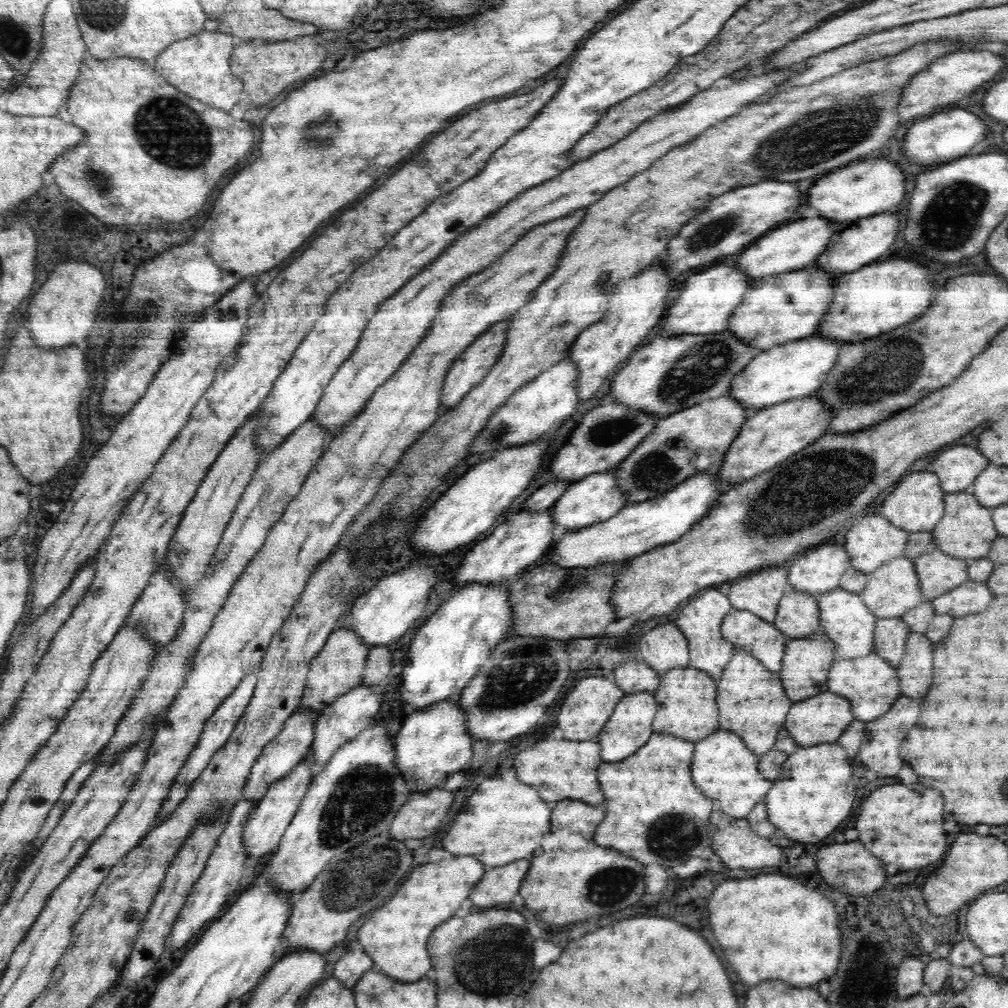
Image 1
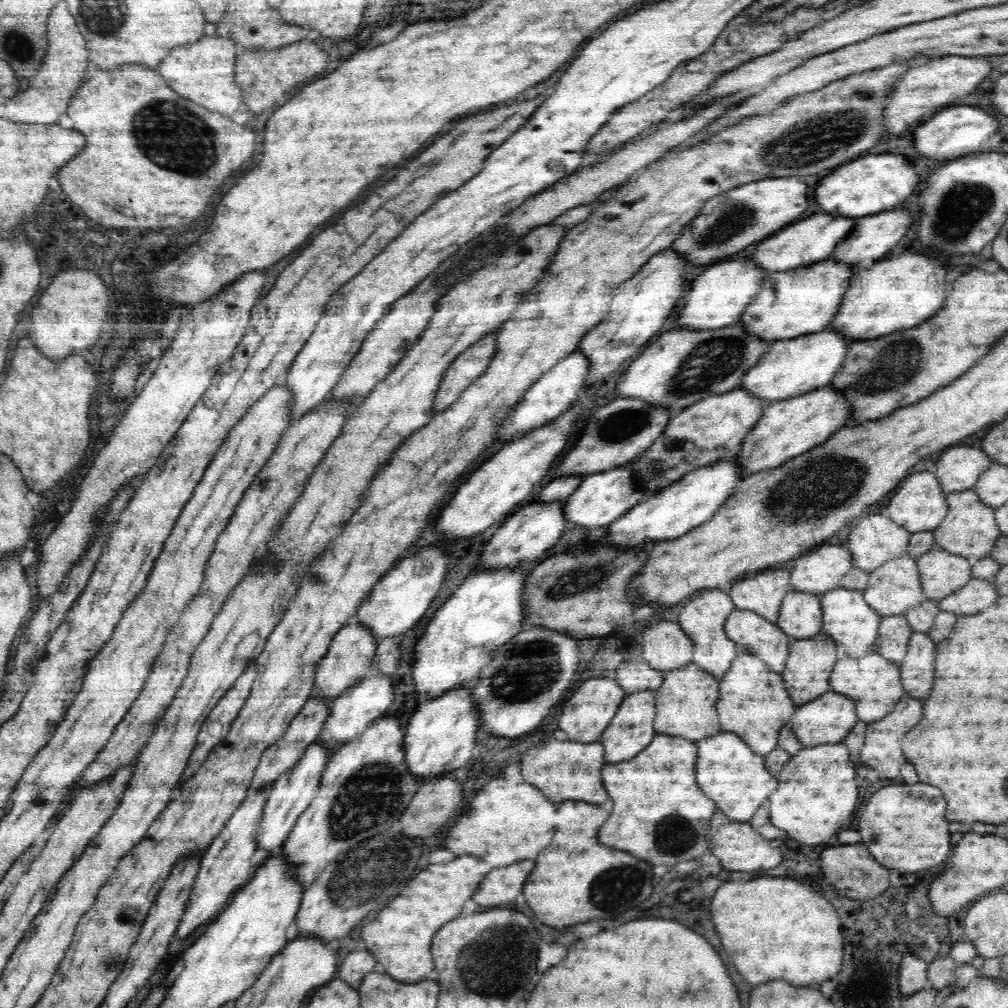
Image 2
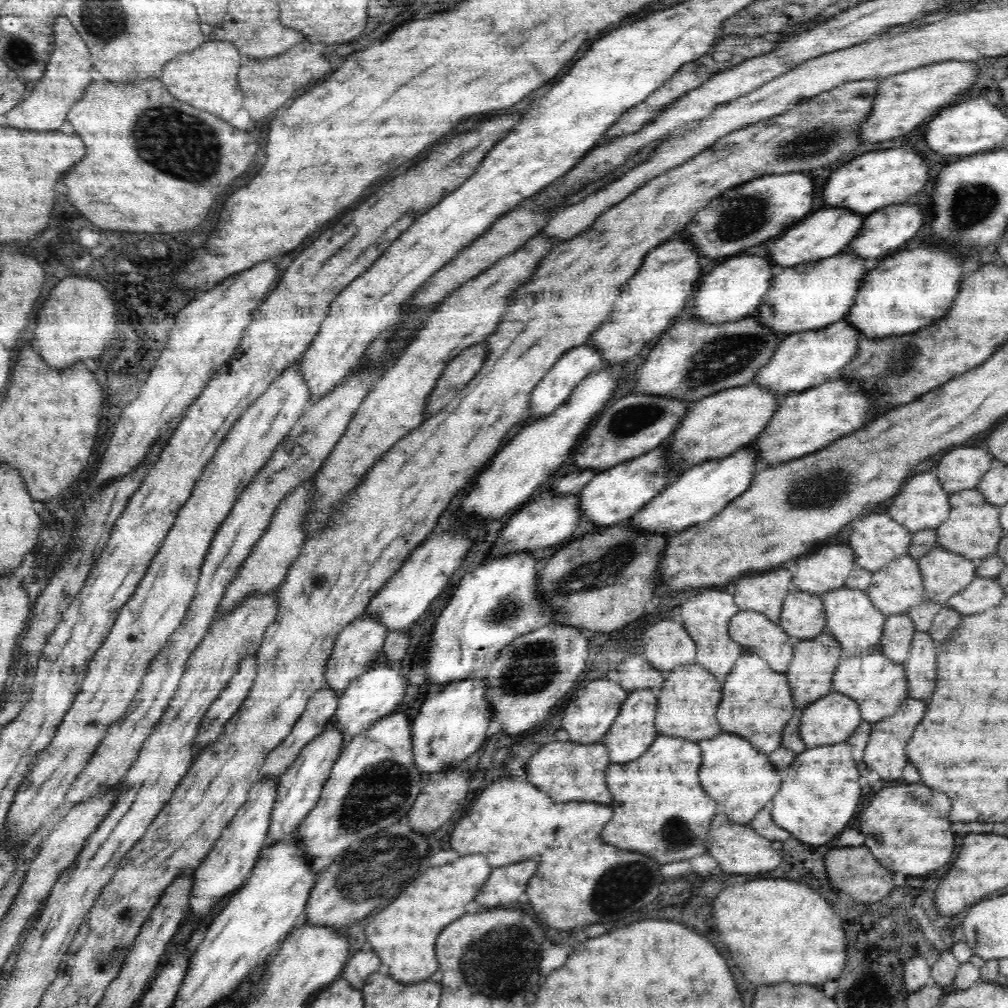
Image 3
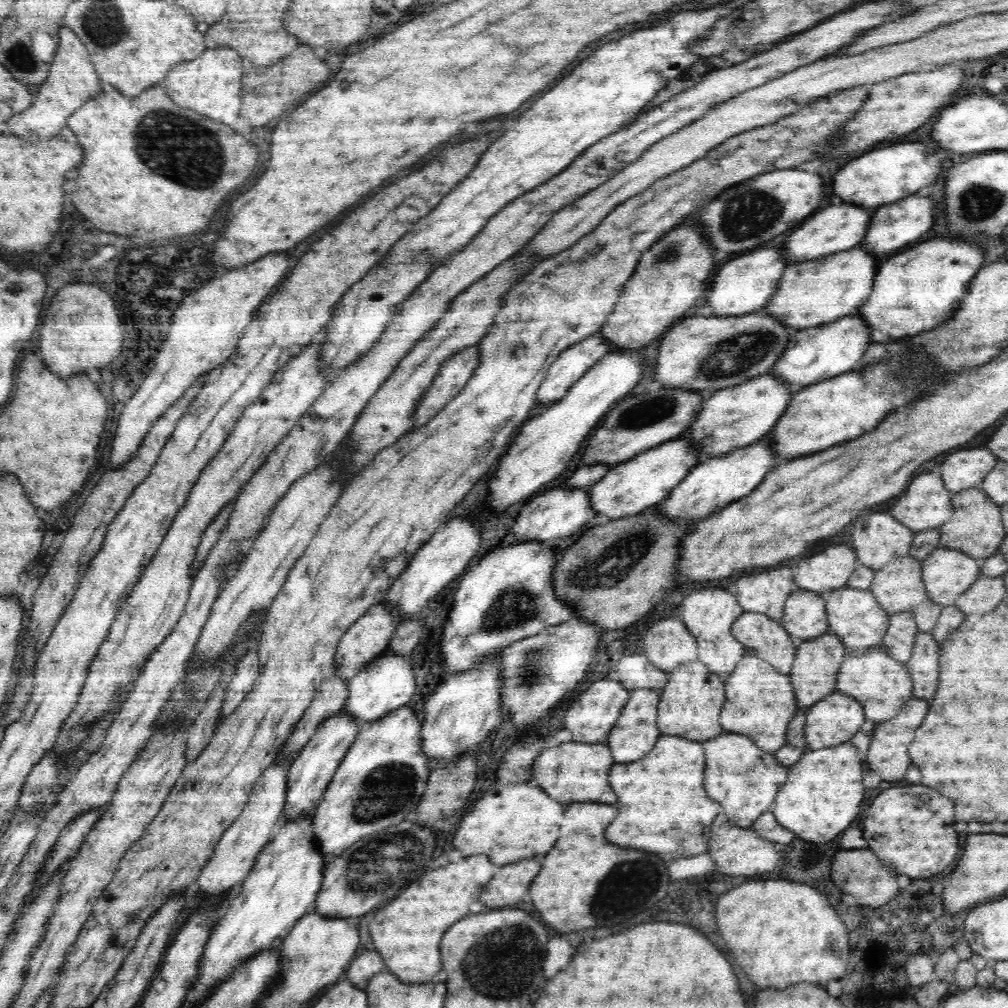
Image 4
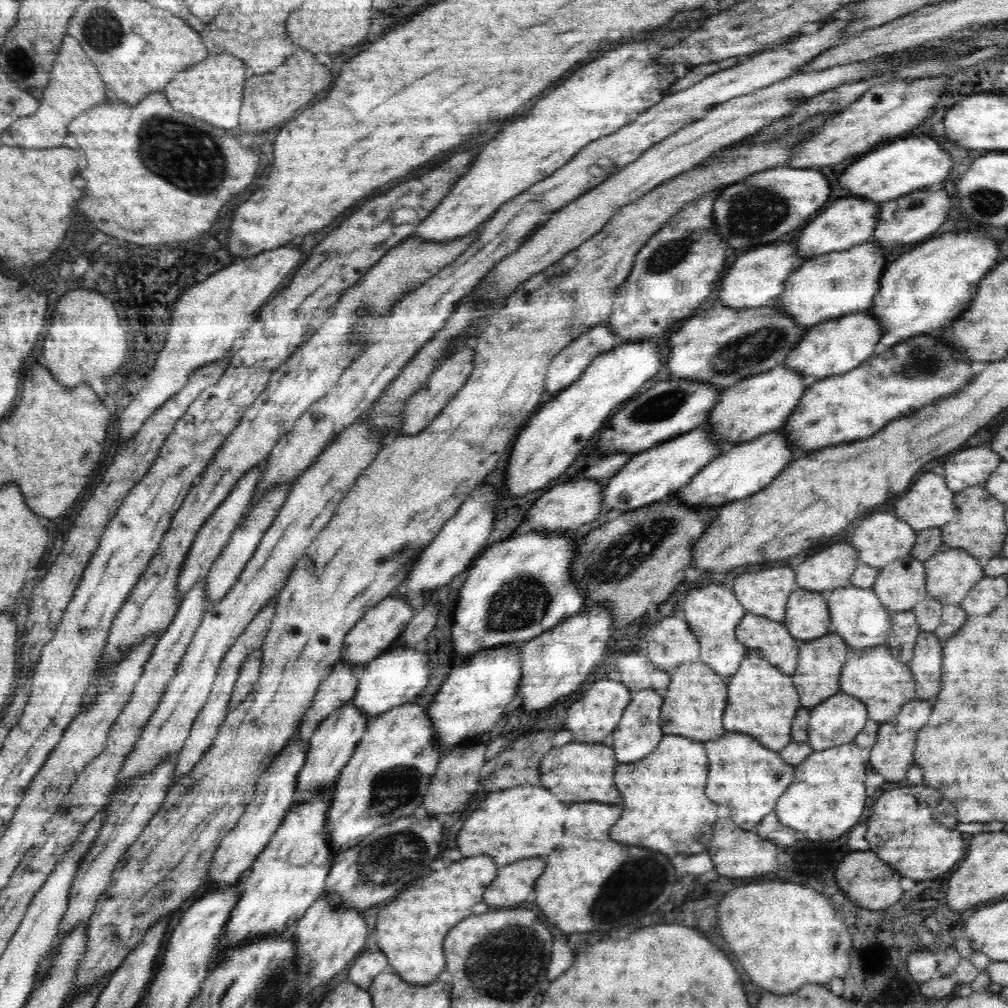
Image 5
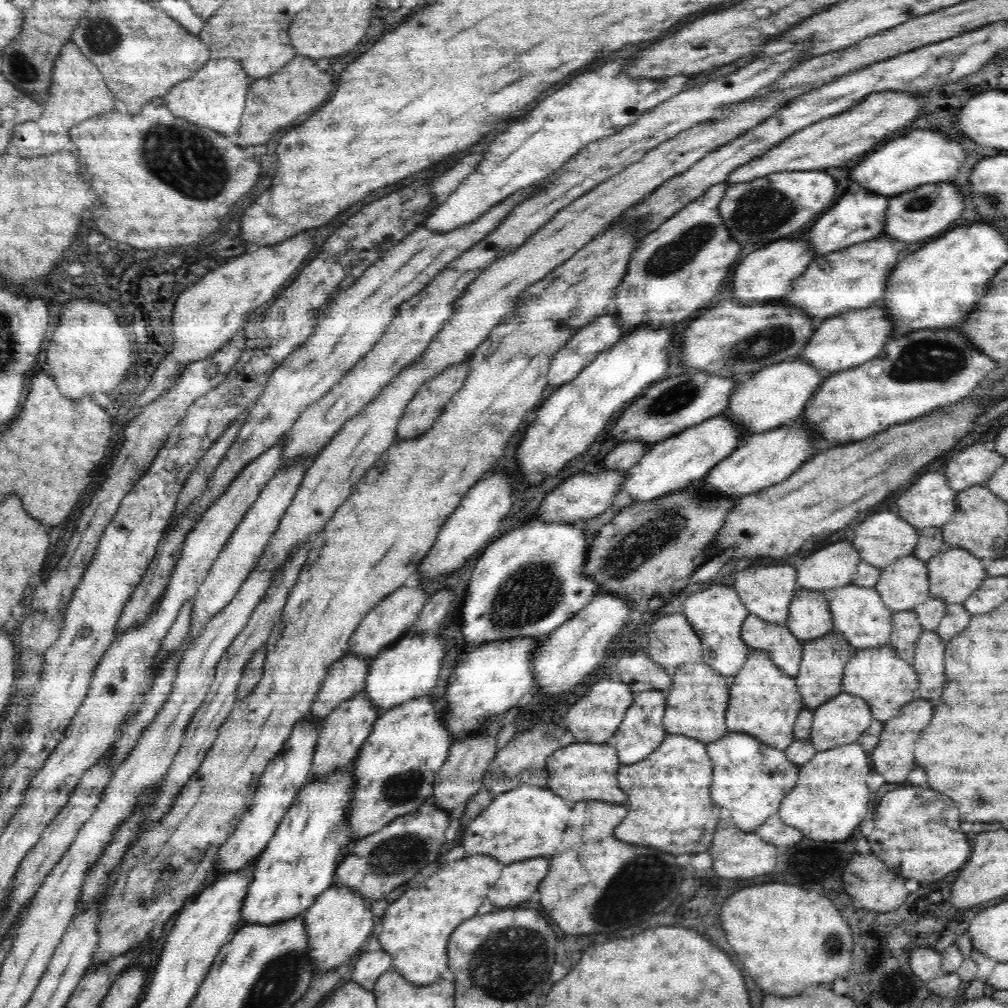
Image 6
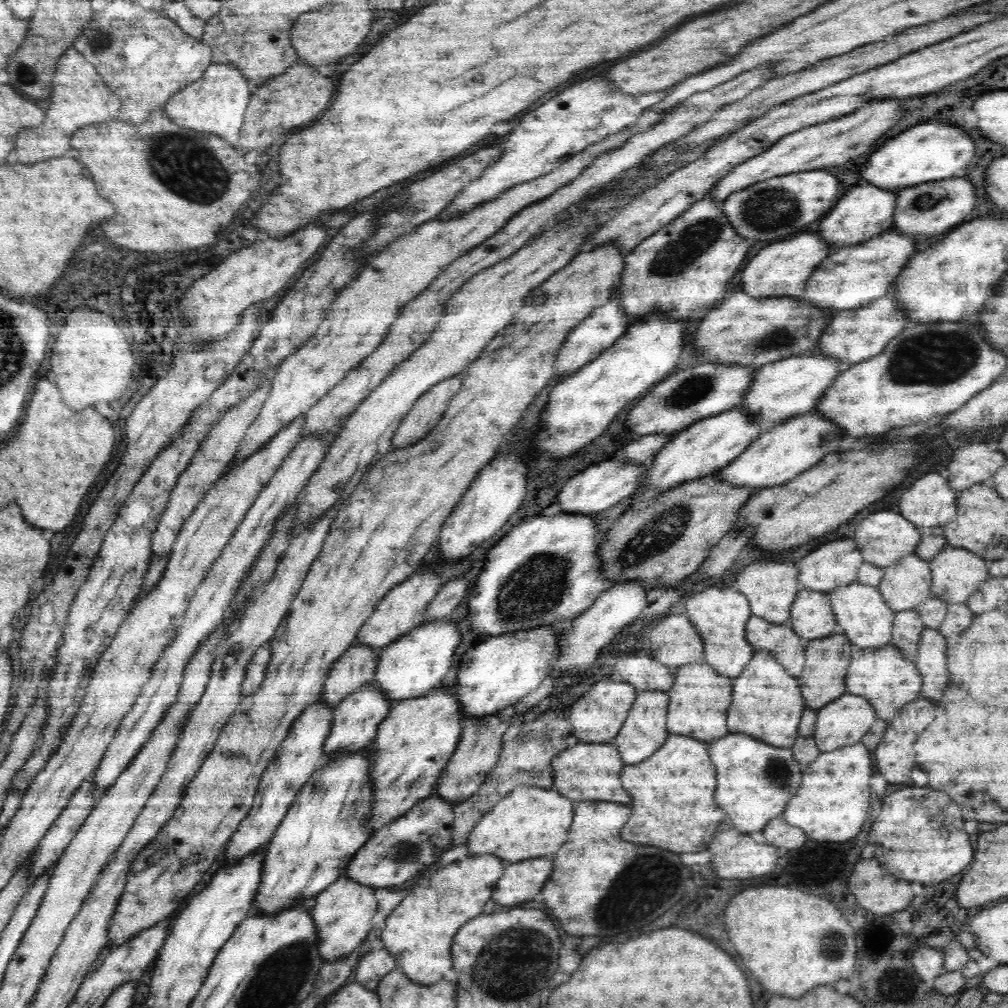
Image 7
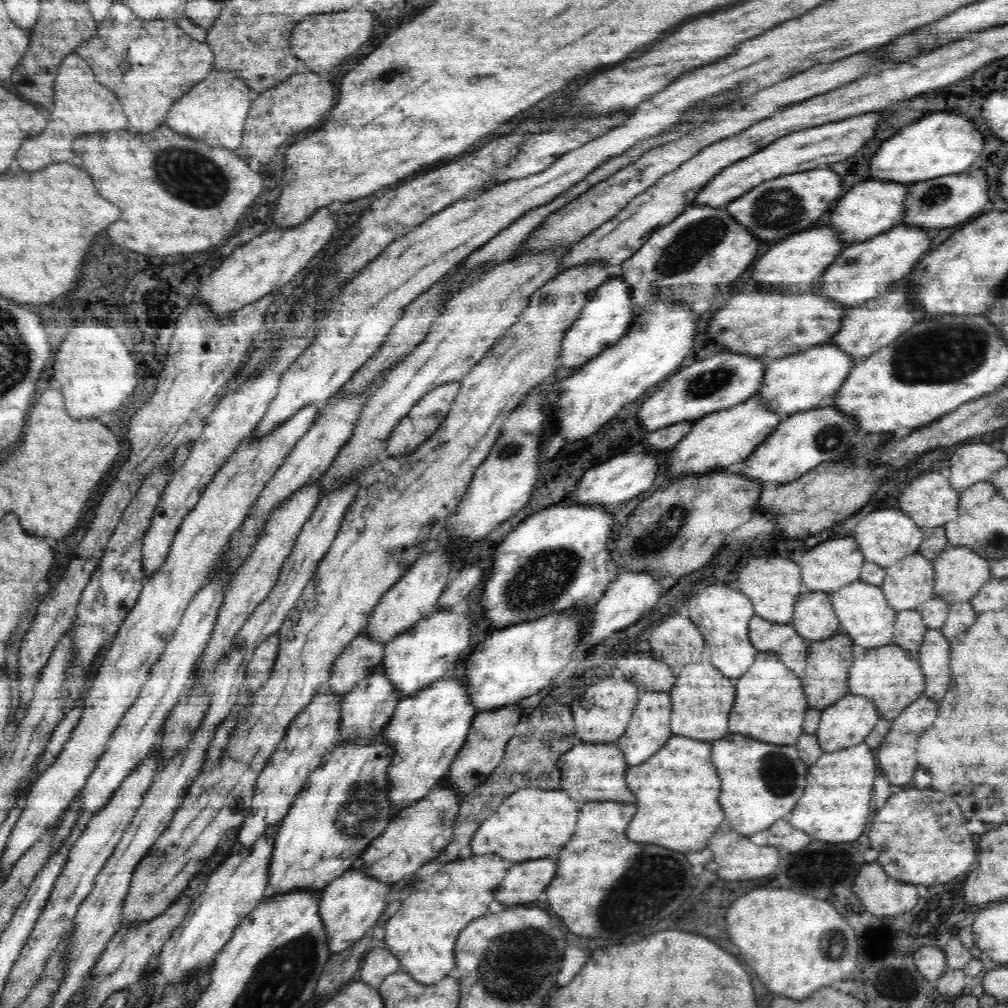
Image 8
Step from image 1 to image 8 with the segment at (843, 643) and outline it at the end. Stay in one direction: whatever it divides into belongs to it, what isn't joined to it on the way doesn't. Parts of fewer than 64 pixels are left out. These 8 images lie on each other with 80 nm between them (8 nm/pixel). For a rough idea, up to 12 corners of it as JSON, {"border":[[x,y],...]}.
{"border":[[858,580],[828,592],[840,623],[865,649],[892,644],[898,611]]}

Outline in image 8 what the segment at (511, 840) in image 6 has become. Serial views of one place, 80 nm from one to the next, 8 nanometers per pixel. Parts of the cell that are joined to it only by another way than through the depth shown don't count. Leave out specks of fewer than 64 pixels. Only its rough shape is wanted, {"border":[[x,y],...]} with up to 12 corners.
{"border":[[518,789],[480,824],[474,854],[522,862],[558,854],[578,804]]}

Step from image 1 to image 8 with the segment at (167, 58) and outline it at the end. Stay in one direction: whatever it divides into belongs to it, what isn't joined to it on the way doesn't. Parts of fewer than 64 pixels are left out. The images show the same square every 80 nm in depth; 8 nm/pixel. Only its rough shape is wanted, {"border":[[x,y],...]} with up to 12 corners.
{"border":[[211,69],[165,125],[236,150],[254,93]]}

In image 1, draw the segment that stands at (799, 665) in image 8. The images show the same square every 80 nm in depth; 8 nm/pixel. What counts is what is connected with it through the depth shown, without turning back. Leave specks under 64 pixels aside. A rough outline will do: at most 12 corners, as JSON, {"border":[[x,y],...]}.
{"border":[[733,608],[726,640],[780,671],[789,638],[749,610]]}

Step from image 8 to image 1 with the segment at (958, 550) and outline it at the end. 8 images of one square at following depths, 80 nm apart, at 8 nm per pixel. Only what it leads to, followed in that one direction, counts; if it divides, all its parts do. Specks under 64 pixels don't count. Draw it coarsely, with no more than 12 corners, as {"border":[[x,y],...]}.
{"border":[[938,548],[914,560],[932,601],[969,580],[967,560]]}

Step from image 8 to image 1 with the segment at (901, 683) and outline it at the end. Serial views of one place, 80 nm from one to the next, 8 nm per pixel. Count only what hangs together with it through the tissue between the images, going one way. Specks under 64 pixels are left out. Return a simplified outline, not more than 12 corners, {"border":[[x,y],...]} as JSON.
{"border":[[876,653],[837,659],[828,691],[870,722],[902,696],[893,667]]}

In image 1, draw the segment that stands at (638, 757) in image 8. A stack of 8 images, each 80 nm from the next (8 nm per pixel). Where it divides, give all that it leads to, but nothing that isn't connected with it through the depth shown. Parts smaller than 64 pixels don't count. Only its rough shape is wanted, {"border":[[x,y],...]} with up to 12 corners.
{"border":[[655,695],[618,702],[596,738],[602,760],[638,752],[654,734]]}

